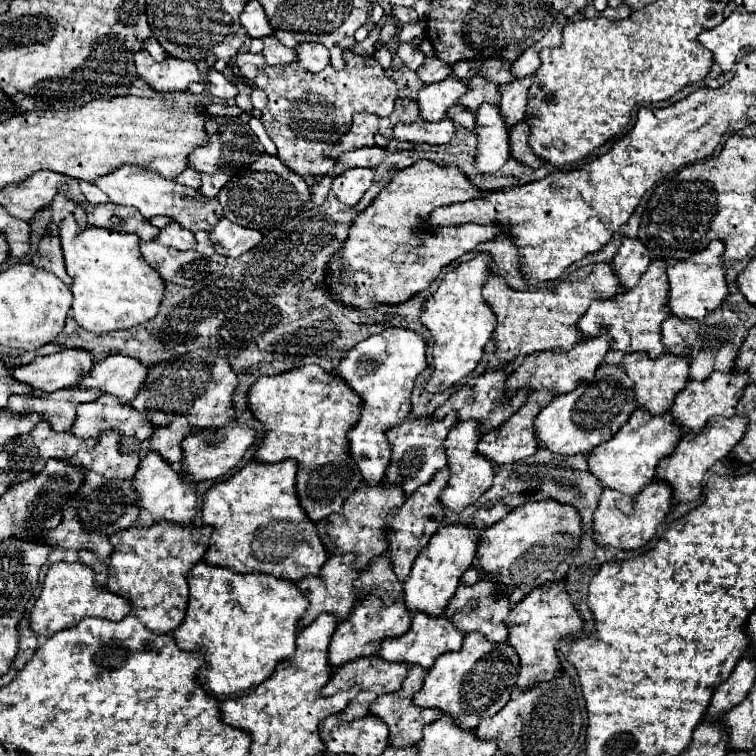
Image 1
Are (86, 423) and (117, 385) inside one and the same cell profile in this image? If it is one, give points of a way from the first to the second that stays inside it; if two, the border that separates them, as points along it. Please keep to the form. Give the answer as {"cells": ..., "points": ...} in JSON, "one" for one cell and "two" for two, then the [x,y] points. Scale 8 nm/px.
{"cells":"two","points":[[102,393],[112,394],[114,397],[118,398],[118,401],[124,403],[131,403]]}

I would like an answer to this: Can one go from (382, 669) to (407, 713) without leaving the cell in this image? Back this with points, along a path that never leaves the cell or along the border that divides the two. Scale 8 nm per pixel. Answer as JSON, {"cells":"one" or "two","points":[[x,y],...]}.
{"cells":"two","points":[[369,704],[373,703],[381,694],[400,690],[412,665]]}

